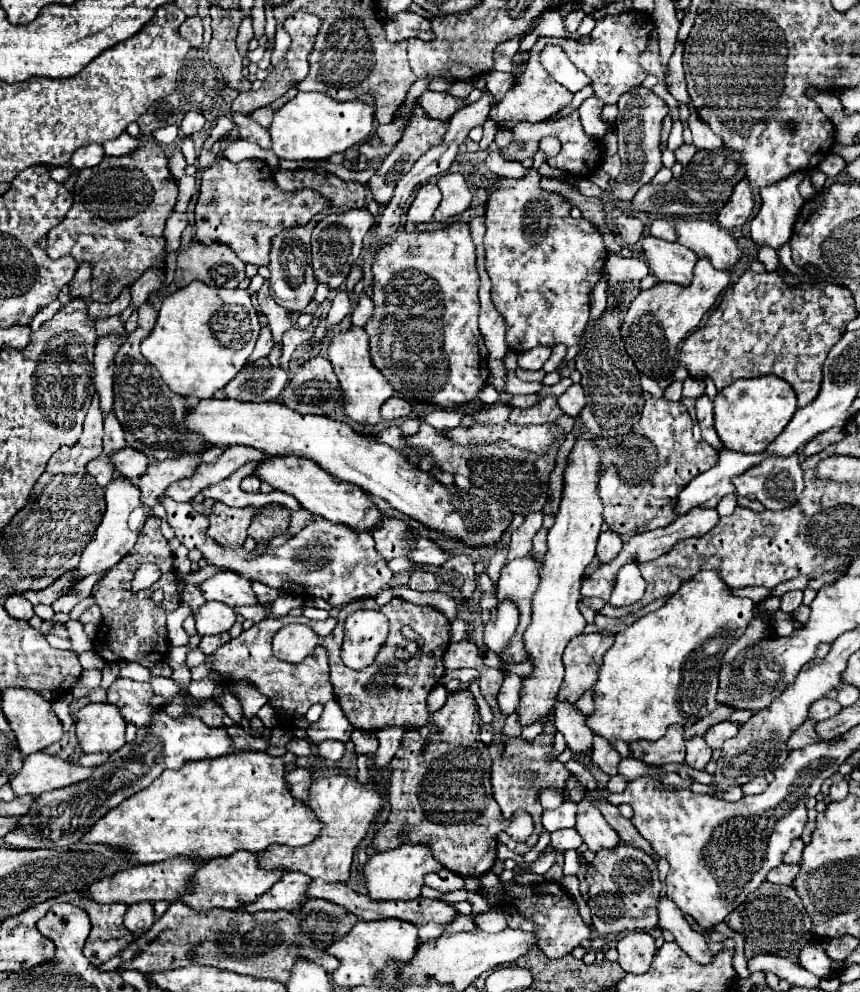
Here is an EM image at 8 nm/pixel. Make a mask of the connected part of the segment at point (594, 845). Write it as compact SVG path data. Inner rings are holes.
M596 788L596 790L588 790L588 792L590 792L590 796L582 798L582 802L578 804L576 830L592 852L612 850L614 846L618 846L618 842L622 842L622 838L618 838L618 832L614 832L610 828L610 824L602 816L602 812L596 808L597 800L605 800L602 790Z

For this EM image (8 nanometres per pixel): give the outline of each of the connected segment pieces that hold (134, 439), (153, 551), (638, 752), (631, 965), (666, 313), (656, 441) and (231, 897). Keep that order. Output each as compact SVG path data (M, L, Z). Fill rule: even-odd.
M144 302L138 308L138 328L128 334L128 340L120 346L114 362L116 362L116 374L114 374L114 412L124 428L128 446L140 450L148 458L164 460L180 452L204 452L206 442L198 436L186 436L184 428L184 412L186 412L186 400L178 394L174 394L164 380L160 378L158 370L142 356L140 342L148 336L156 320L156 310L152 302Z
M148 516L142 528L142 534L134 546L134 550L118 562L118 566L110 568L104 578L94 586L92 596L96 604L102 610L102 624L98 630L98 638L94 640L94 650L106 660L106 662L118 662L118 660L128 660L128 662L138 662L146 668L152 668L156 662L164 662L166 658L148 658L150 654L154 656L166 656L168 652L168 638L166 638L166 612L176 610L180 604L178 598L178 582L176 582L176 570L174 570L174 556L168 548L166 538L160 532L160 518ZM152 562L162 570L162 580L154 582L150 590L140 590L132 592L132 578L134 572L146 564ZM154 590L164 590L164 602L156 604L152 600Z
M670 726L670 730L658 742L632 742L630 754L652 766L664 766L672 762L682 764L686 756L684 728Z
M630 932L616 942L618 964L632 974L648 972L656 954L656 940L648 932Z
M700 258L694 270L690 286L674 286L658 282L650 290L642 290L628 306L624 322L620 326L622 340L636 368L656 380L670 378L674 372L674 356L682 338L692 332L704 318L704 314L716 304L718 296L730 284L730 270L714 270L708 258Z
M650 398L644 402L640 420L632 428L634 432L646 436L658 448L658 460L654 464L652 478L642 482L620 478L616 468L608 468L600 476L598 492L604 504L604 522L610 530L618 532L624 542L634 534L664 528L678 516L676 502L684 486L698 474L712 468L718 460L718 450L708 442L696 442L692 438L692 418L682 402L670 402L664 398Z
M238 850L238 854L232 854L228 858L216 858L210 860L202 870L198 870L194 878L192 892L182 898L188 906L196 910L208 910L208 908L238 908L242 902L252 902L254 898L260 898L286 870L262 870L258 866L258 854L250 854L248 850Z

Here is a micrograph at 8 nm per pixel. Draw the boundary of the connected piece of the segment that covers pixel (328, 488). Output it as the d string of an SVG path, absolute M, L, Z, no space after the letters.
M294 456L266 458L254 468L254 476L262 482L268 482L274 490L294 496L308 512L322 516L330 522L342 522L354 530L372 530L382 520L382 514L370 500L370 494L366 494L362 488L354 484L336 480L310 458L294 458Z

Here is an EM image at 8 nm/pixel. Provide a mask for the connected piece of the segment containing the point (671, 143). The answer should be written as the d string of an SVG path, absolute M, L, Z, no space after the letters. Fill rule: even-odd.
M674 116L673 127L667 141L667 148L675 151L683 143L683 125L678 117Z

